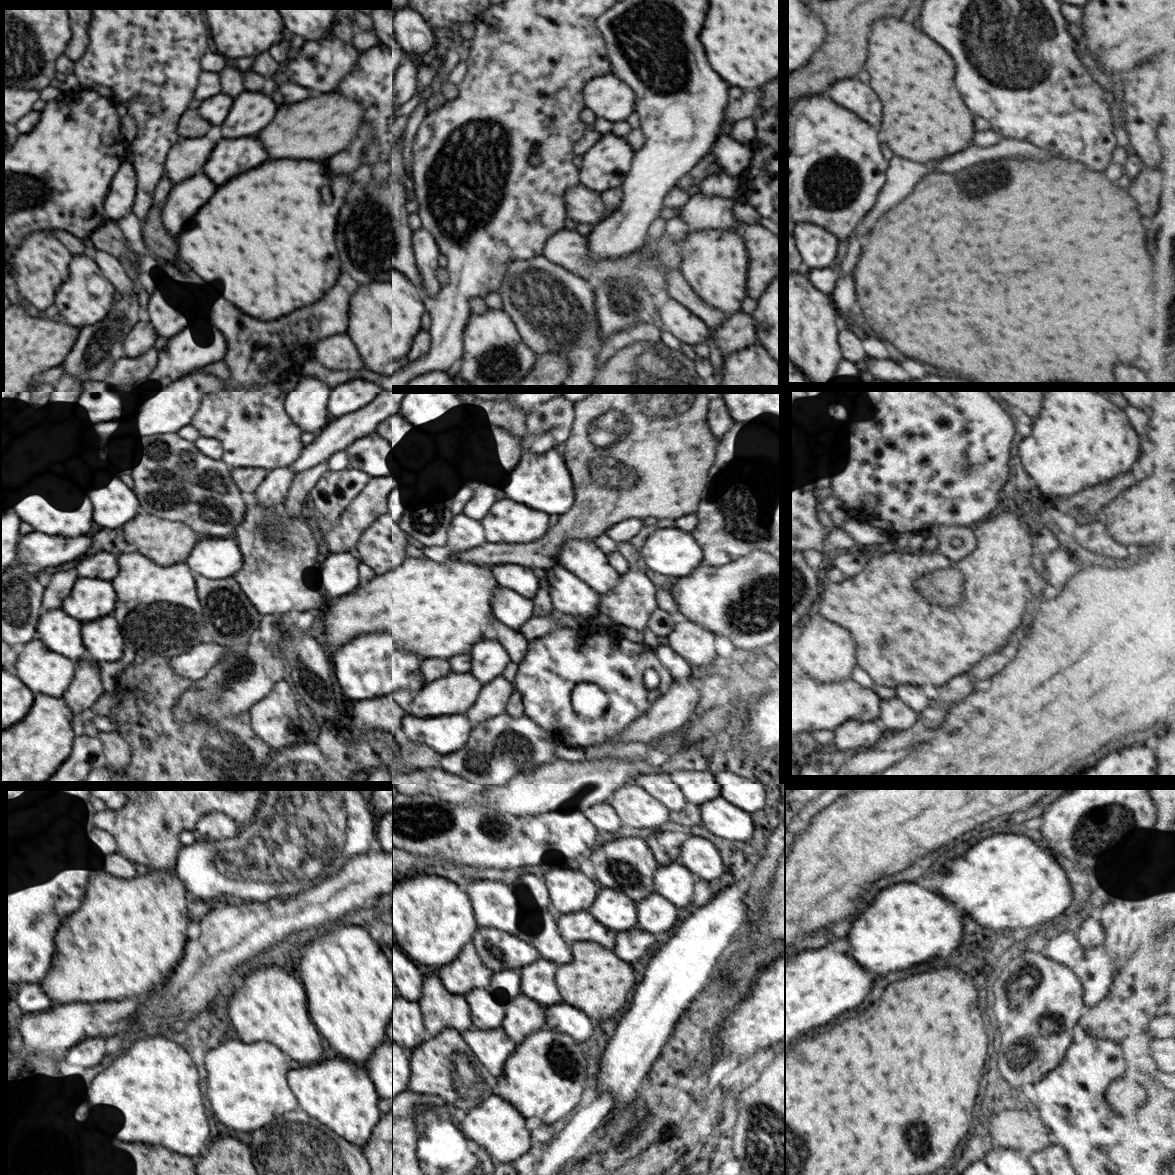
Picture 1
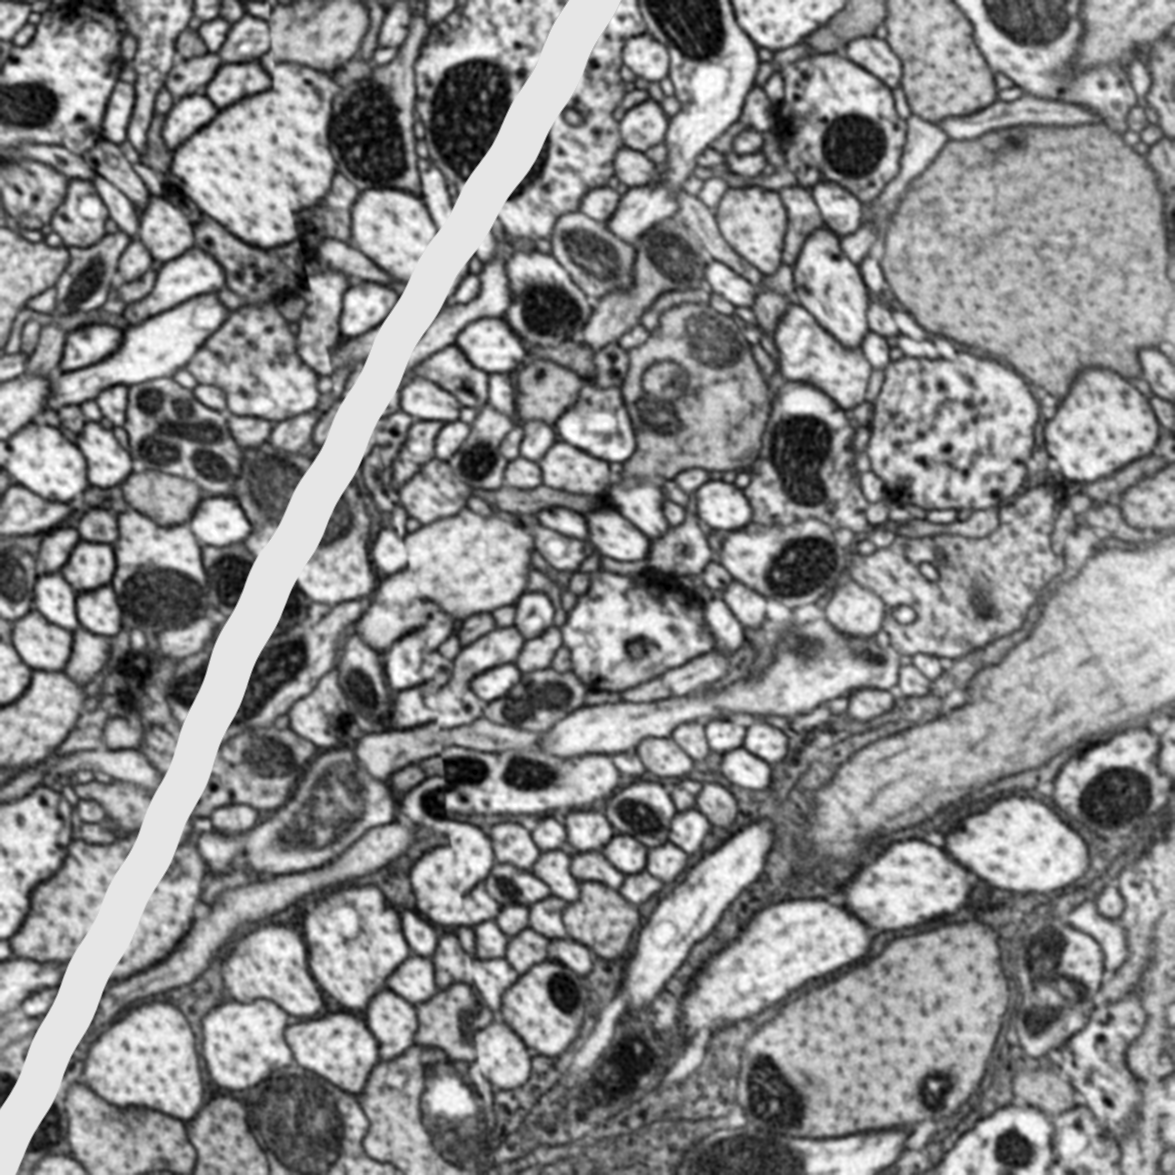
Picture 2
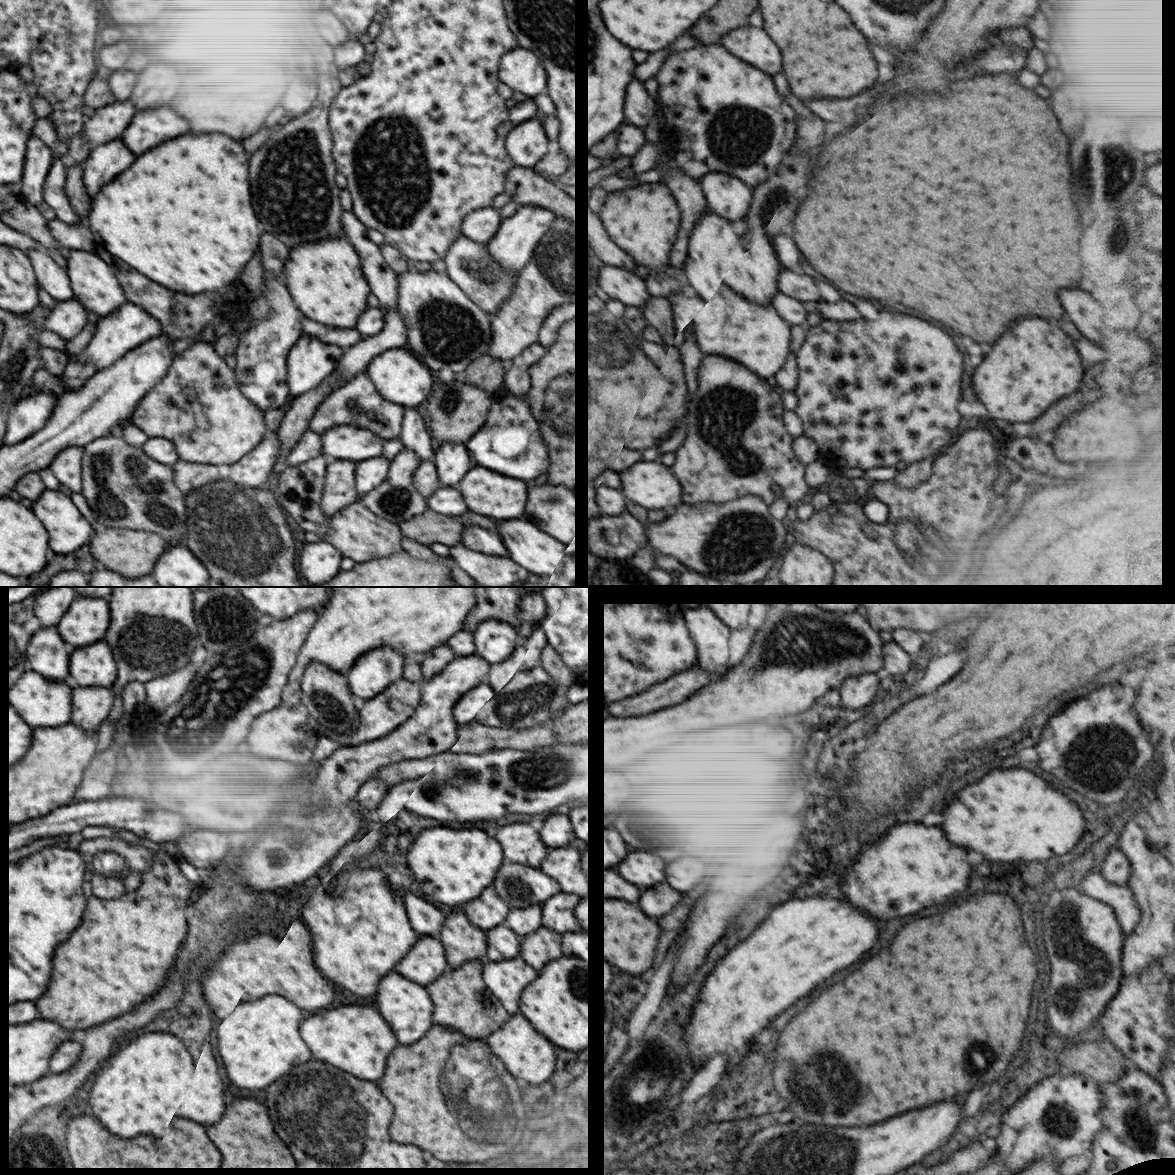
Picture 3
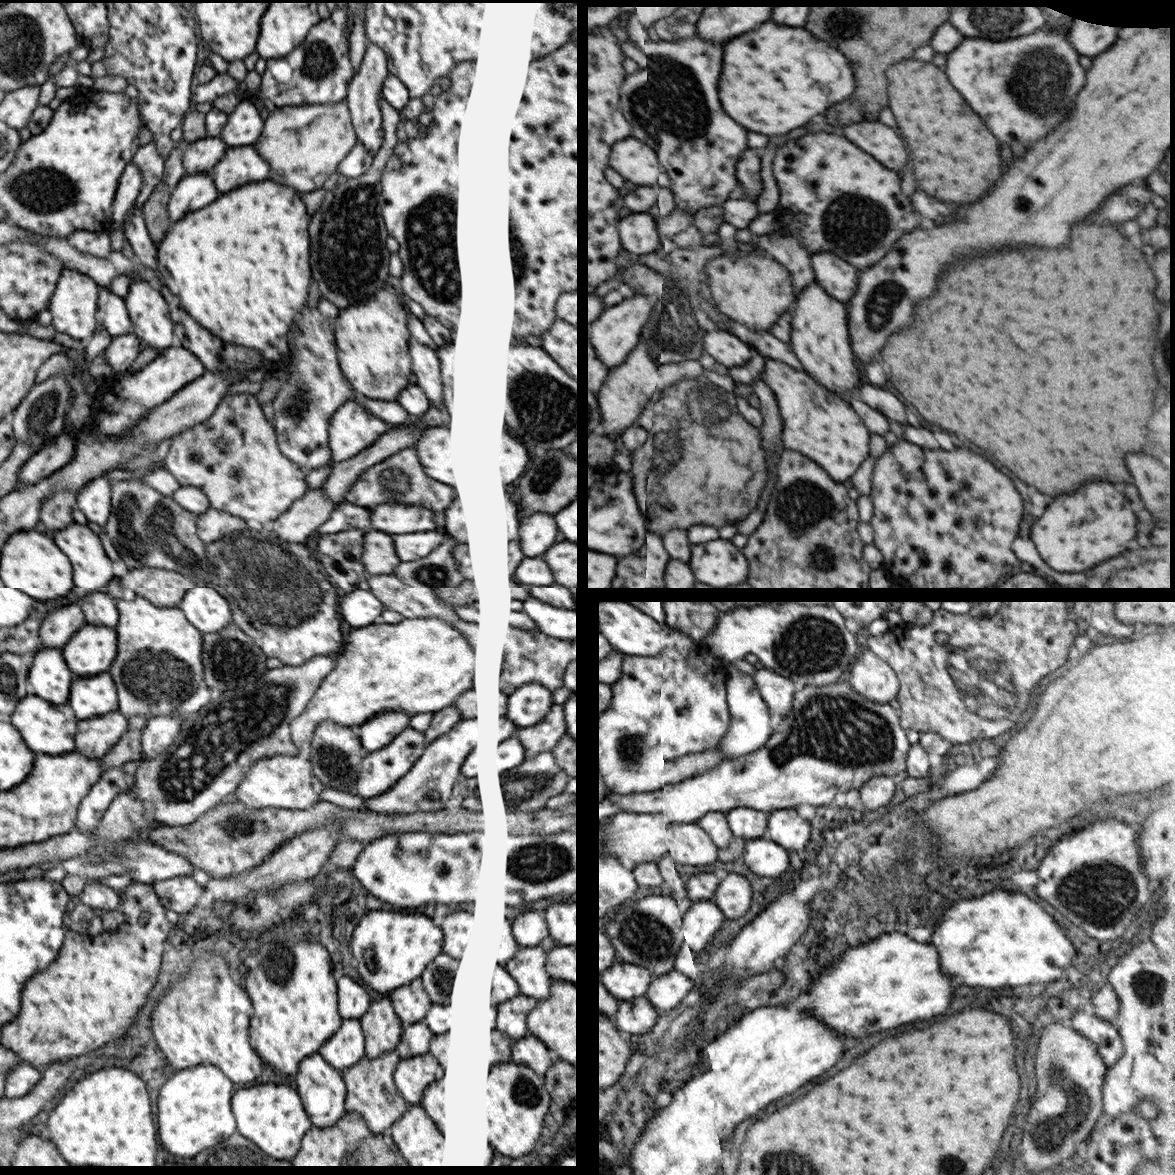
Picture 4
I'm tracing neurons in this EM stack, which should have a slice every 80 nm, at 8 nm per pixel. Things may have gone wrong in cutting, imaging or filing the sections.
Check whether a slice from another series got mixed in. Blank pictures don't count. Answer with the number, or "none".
none

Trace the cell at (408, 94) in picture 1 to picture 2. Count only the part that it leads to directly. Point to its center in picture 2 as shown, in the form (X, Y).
(398, 19)

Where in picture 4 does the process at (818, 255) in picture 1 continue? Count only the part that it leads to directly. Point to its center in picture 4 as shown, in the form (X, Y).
(838, 278)

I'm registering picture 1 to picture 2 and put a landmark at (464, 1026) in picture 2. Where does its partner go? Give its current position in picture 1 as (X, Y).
(456, 1071)

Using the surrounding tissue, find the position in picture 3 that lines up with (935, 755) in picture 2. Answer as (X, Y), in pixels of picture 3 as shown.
(927, 733)

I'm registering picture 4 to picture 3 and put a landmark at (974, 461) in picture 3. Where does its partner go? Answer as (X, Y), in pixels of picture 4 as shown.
(1039, 612)

